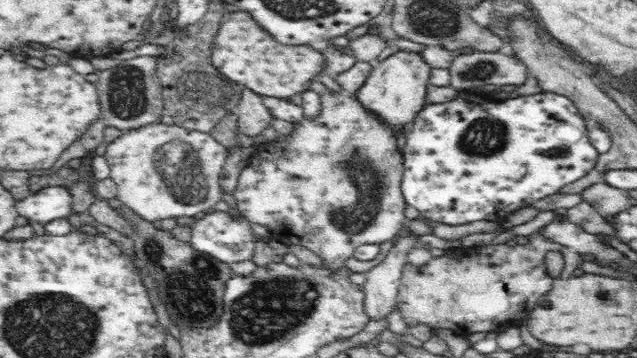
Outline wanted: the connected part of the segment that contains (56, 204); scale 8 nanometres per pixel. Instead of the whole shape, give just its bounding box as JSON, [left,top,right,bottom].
[17,187,72,223]

